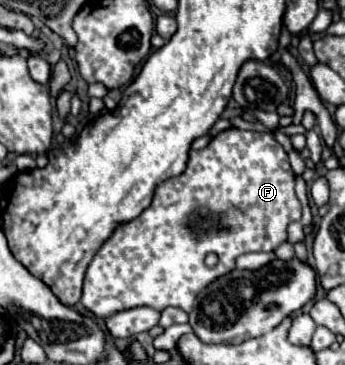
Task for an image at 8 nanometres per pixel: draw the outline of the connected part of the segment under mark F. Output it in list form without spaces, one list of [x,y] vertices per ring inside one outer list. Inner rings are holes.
[[[235,127],[221,131],[205,149],[189,151],[185,171],[163,181],[155,189],[151,205],[139,217],[115,227],[85,273],[81,303],[97,317],[109,317],[117,311],[139,305],[149,305],[157,311],[175,305],[189,313],[199,291],[203,291],[213,279],[231,271],[239,255],[251,251],[273,251],[287,239],[287,225],[301,219],[301,203],[295,195],[293,179],[287,153],[271,133],[241,131]],[[209,251],[219,255],[219,263],[213,269],[203,261]]]

